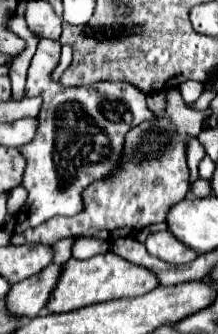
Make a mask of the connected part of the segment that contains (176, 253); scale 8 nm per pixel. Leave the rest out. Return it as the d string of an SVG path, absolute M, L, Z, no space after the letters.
M159 231L147 237L145 247L149 249L151 255L167 261L167 263L189 263L197 257L197 251L193 251L191 247L185 247L185 243L181 243L173 233L169 231Z

